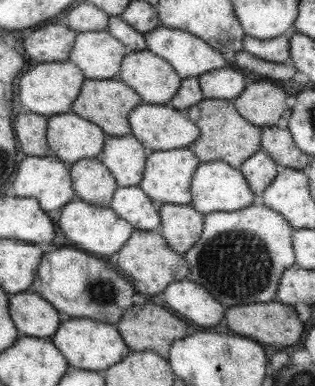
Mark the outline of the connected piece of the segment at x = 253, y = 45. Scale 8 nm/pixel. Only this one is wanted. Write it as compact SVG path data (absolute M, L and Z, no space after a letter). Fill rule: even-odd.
M289 28L286 34L274 39L256 39L245 35L242 40L243 50L251 55L271 61L273 63L282 63L287 67L292 66L291 56L289 53L289 39L293 33L293 28Z

